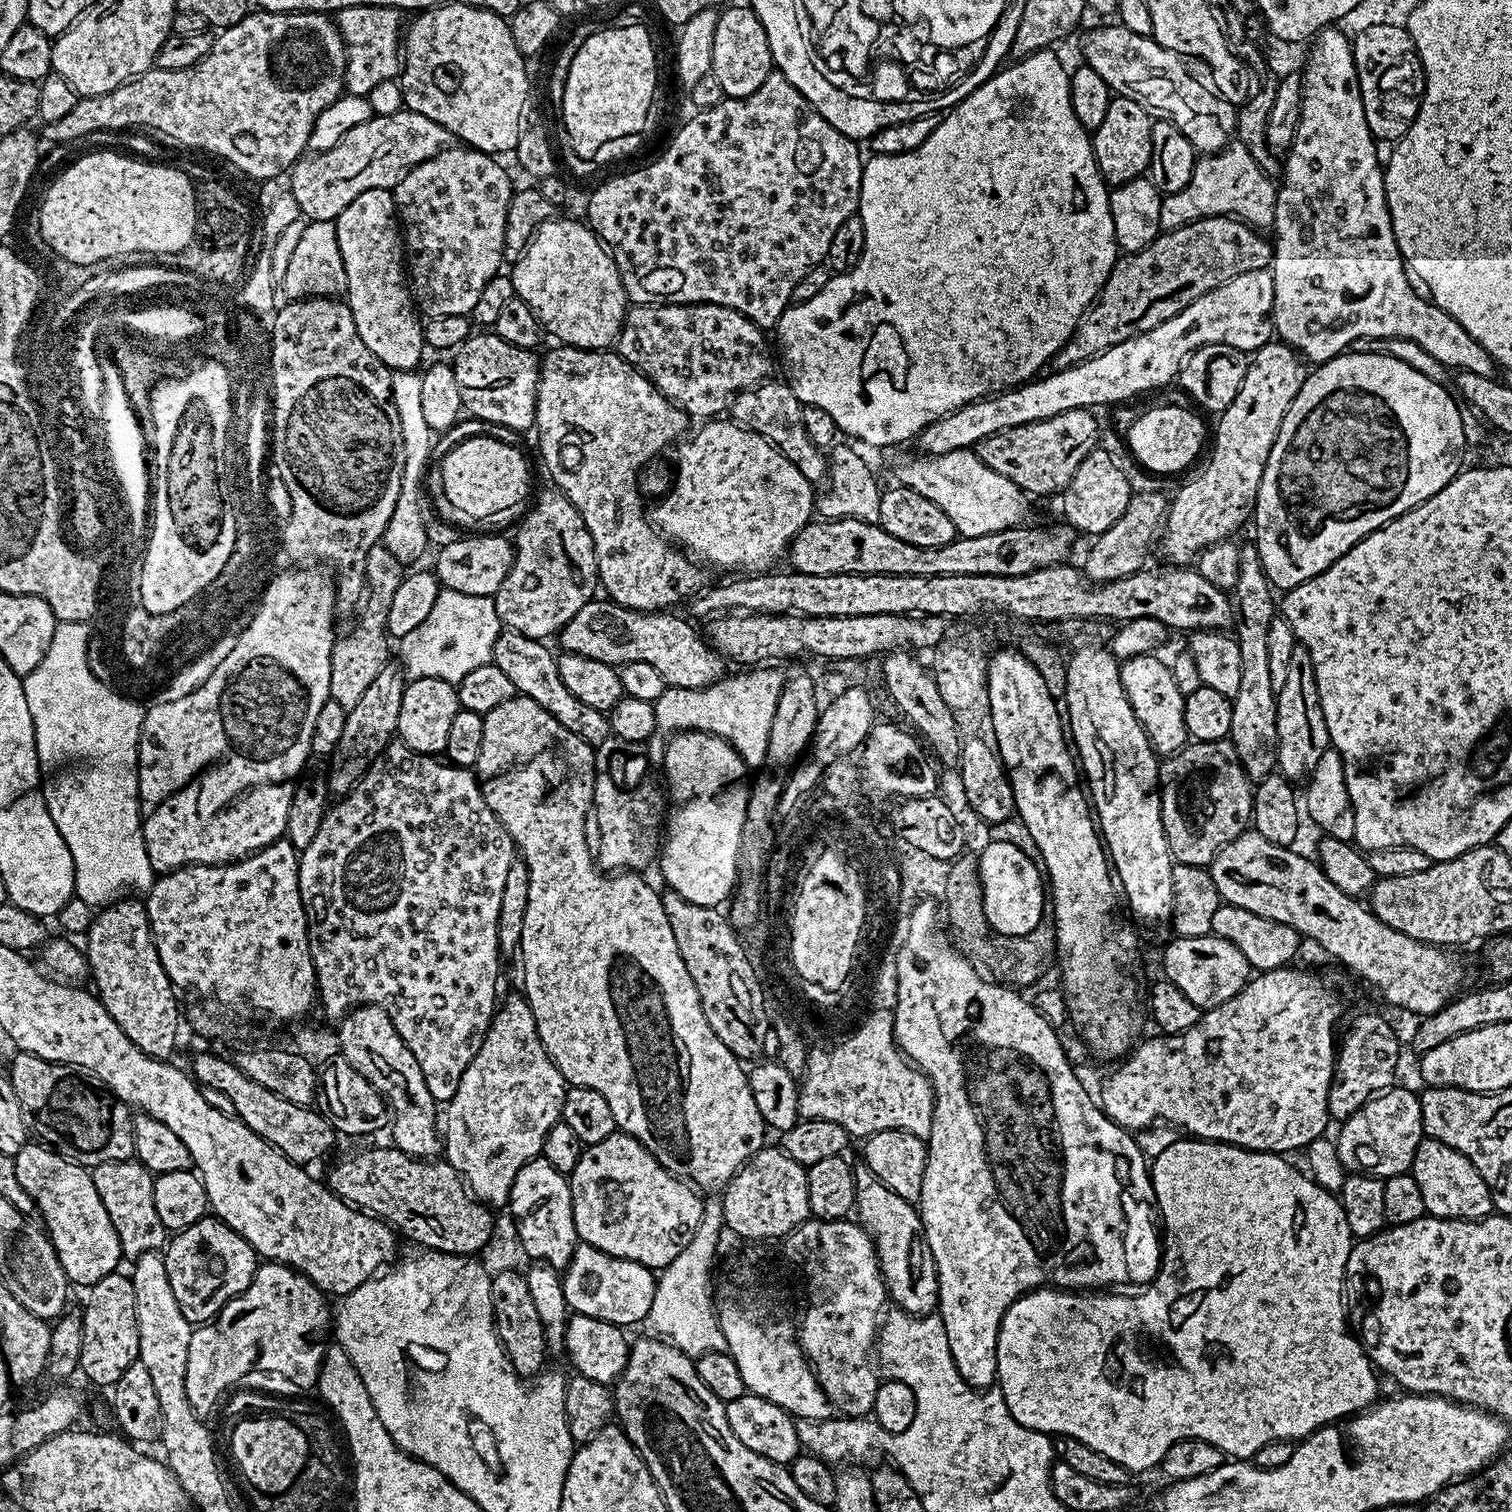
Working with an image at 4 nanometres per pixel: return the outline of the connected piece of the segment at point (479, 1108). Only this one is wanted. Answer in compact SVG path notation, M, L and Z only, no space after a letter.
M516 994L508 1001L501 1003L497 1007L491 1022L488 1024L488 1033L484 1035L482 1046L478 1050L478 1054L474 1054L474 1058L470 1062L470 1066L466 1066L466 1074L462 1074L462 1082L458 1082L458 1090L454 1090L454 1098L447 1101L448 1108L448 1125L442 1128L442 1156L448 1161L448 1165L457 1172L460 1179L464 1181L469 1192L476 1197L477 1200L489 1205L502 1206L509 1203L511 1187L514 1184L515 1175L522 1166L530 1162L532 1159L539 1157L544 1151L544 1139L550 1130L550 1126L561 1123L564 1115L564 1093L566 1091L566 1081L564 1075L558 1070L558 1066L552 1061L548 1051L542 1046L542 1042L538 1038L538 1030L534 1022L534 1014L530 1010L528 1001L523 995Z

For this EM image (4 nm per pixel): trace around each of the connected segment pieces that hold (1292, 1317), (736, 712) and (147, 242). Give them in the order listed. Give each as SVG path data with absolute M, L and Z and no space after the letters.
M1177 1138L1155 1156L1150 1175L1162 1217L1162 1263L1155 1281L1137 1291L1140 1292L1137 1296L1115 1296L1117 1293L1112 1290L1061 1290L1055 1286L1019 1296L1006 1310L996 1339L996 1380L1012 1417L1027 1428L1074 1438L1136 1474L1147 1468L1155 1469L1166 1450L1179 1440L1198 1438L1218 1446L1225 1457L1252 1458L1270 1442L1303 1441L1318 1429L1335 1425L1369 1407L1377 1399L1378 1372L1364 1345L1353 1333L1352 1336L1348 1333L1350 1320L1346 1315L1344 1267L1352 1253L1352 1231L1339 1199L1320 1187L1311 1175L1300 1173L1284 1160L1287 1159L1275 1152L1253 1152L1235 1144L1199 1138Z
M752 666L740 671L744 672L738 673L737 676L725 675L716 683L707 684L705 688L665 687L663 694L654 702L657 733L713 732L734 746L734 750L744 759L749 769L756 768L759 764L763 765L768 759L770 722L774 722L774 710L778 706L778 698L784 689L786 676L783 676L776 666Z
M108 152L84 156L62 169L49 182L40 200L40 236L59 259L69 260L71 264L95 266L103 260L132 256L135 252L157 252L160 256L178 253L195 238L197 219L196 201L178 173L152 164L131 164Z

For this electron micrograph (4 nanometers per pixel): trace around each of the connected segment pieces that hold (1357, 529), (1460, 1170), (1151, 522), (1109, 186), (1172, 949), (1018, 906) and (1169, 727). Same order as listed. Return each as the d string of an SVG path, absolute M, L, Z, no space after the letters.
M1345 351L1309 371L1307 378L1302 382L1302 390L1298 390L1298 398L1290 402L1290 410L1286 410L1286 418L1282 418L1278 438L1270 450L1270 458L1264 467L1254 509L1254 524L1256 520L1254 543L1256 553L1260 555L1264 573L1268 575L1269 585L1273 589L1287 590L1322 574L1322 570L1326 570L1334 561L1342 558L1342 554L1349 552L1363 536L1370 535L1382 525L1390 523L1394 518L1398 518L1404 512L1418 507L1434 494L1438 494L1438 490L1445 488L1458 471L1456 459L1459 458L1460 451L1466 448L1466 443L1460 417L1461 405L1454 399L1453 393L1451 391L1448 393L1449 389L1445 385L1432 381L1414 366L1407 365L1406 362L1394 356L1385 355L1381 351L1356 351Z
M1423 1139L1414 1154L1414 1162L1410 1169L1414 1182L1418 1182L1418 1190L1422 1190L1422 1202L1425 1213L1429 1216L1440 1216L1443 1220L1481 1220L1483 1216L1493 1215L1492 1191L1486 1186L1482 1174L1458 1150L1446 1146L1437 1140Z
M1133 491L1132 501L1126 506L1126 514L1110 526L1102 535L1091 541L1092 549L1082 563L1082 572L1089 581L1107 582L1126 578L1130 574L1141 571L1145 567L1144 559L1152 548L1152 543L1157 543L1164 527L1164 517L1168 514L1169 497L1160 492Z
M1109 95L1102 106L1094 130L1087 133L1086 147L1092 172L1105 193L1120 192L1145 179L1148 166L1146 130L1149 117L1129 96Z
M1176 936L1164 948L1164 972L1163 975L1194 1006L1202 1010L1217 1008L1222 1002L1234 998L1248 983L1250 979L1250 969L1246 958L1242 958L1242 950L1230 942L1226 942L1221 936L1203 936L1202 938L1186 938Z
M1010 842L985 844L978 863L988 927L1002 935L1030 934L1046 911L1046 880L1041 865L1029 853L1018 850L1018 846L1010 846Z
M1159 655L1130 657L1120 664L1120 681L1126 690L1126 698L1138 718L1144 733L1152 744L1157 757L1167 758L1181 752L1190 737L1186 730L1186 710L1184 695L1174 682L1174 674L1167 663L1159 660Z

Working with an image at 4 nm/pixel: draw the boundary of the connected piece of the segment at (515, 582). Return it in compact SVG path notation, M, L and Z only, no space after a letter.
M548 486L525 514L516 532L516 540L514 536L512 565L494 597L500 623L505 629L544 642L549 639L547 636L555 637L564 624L574 618L574 614L578 614L578 610L582 610L582 606L586 606L597 592L596 551L590 530L586 530L586 522L582 522L582 514L578 514L570 498L566 498L559 488Z

